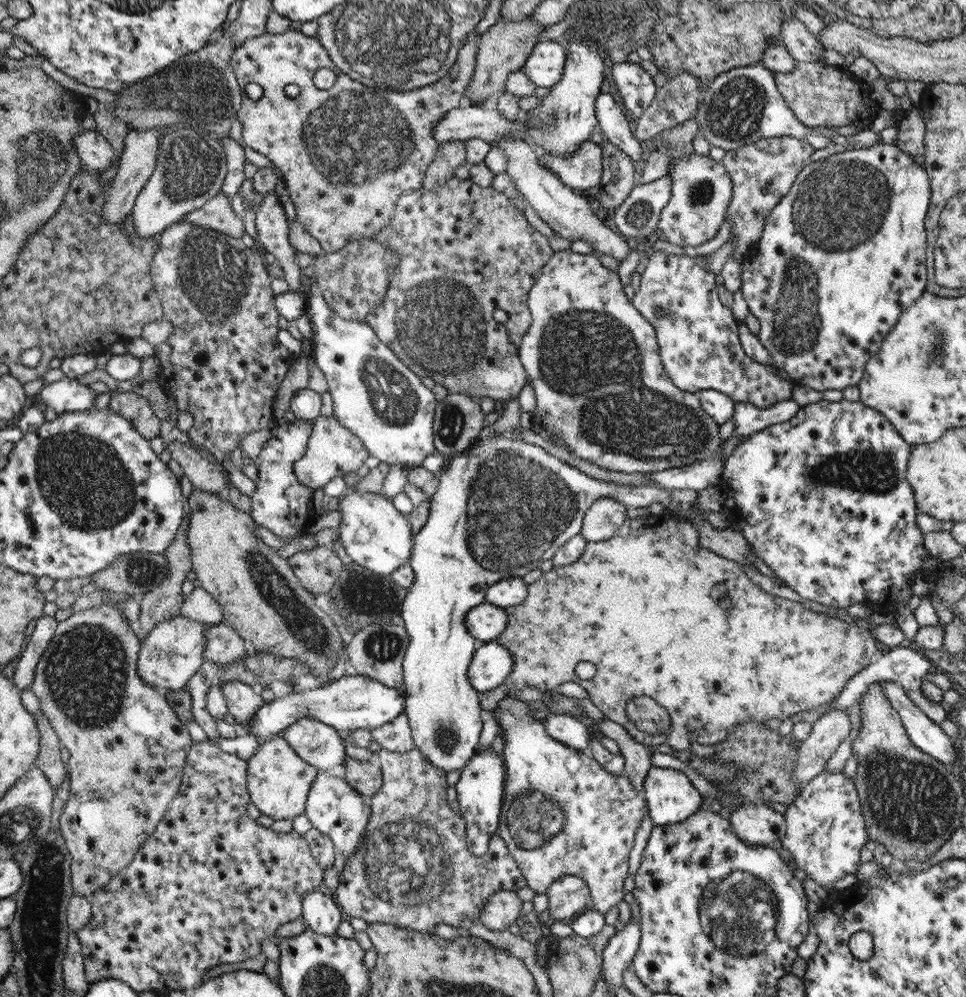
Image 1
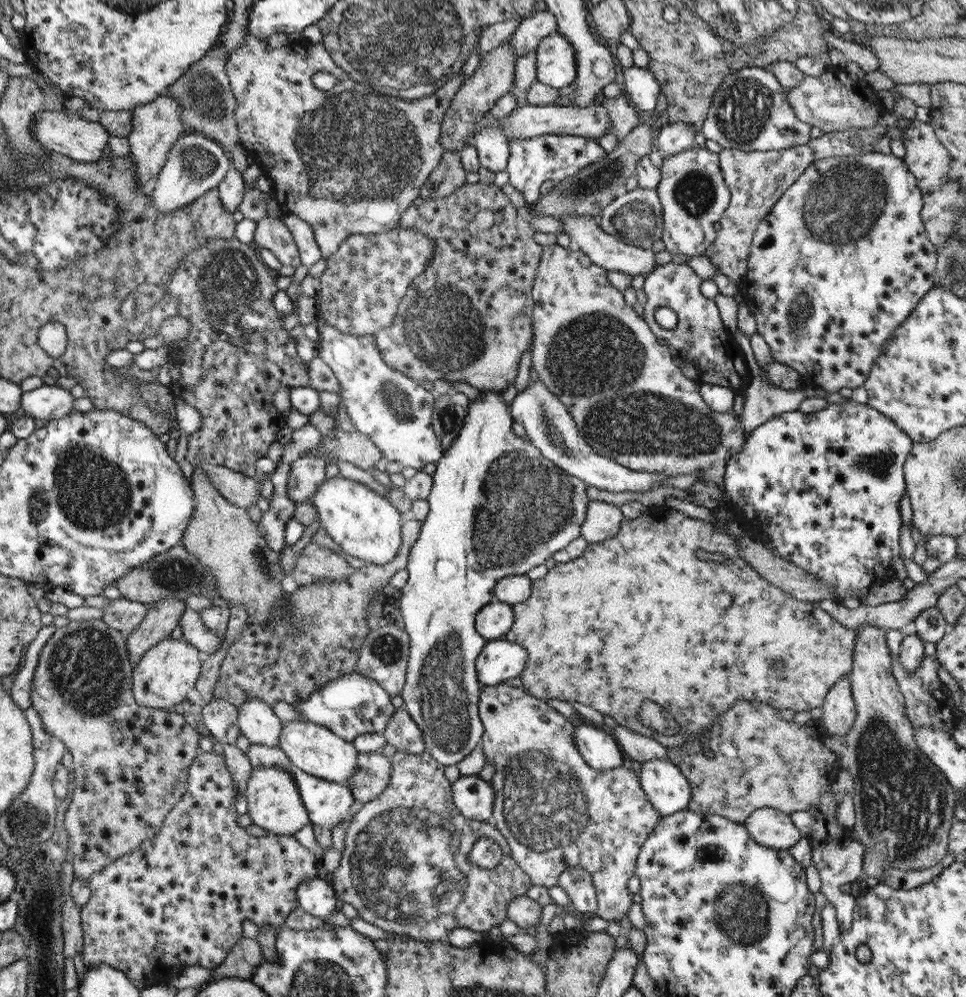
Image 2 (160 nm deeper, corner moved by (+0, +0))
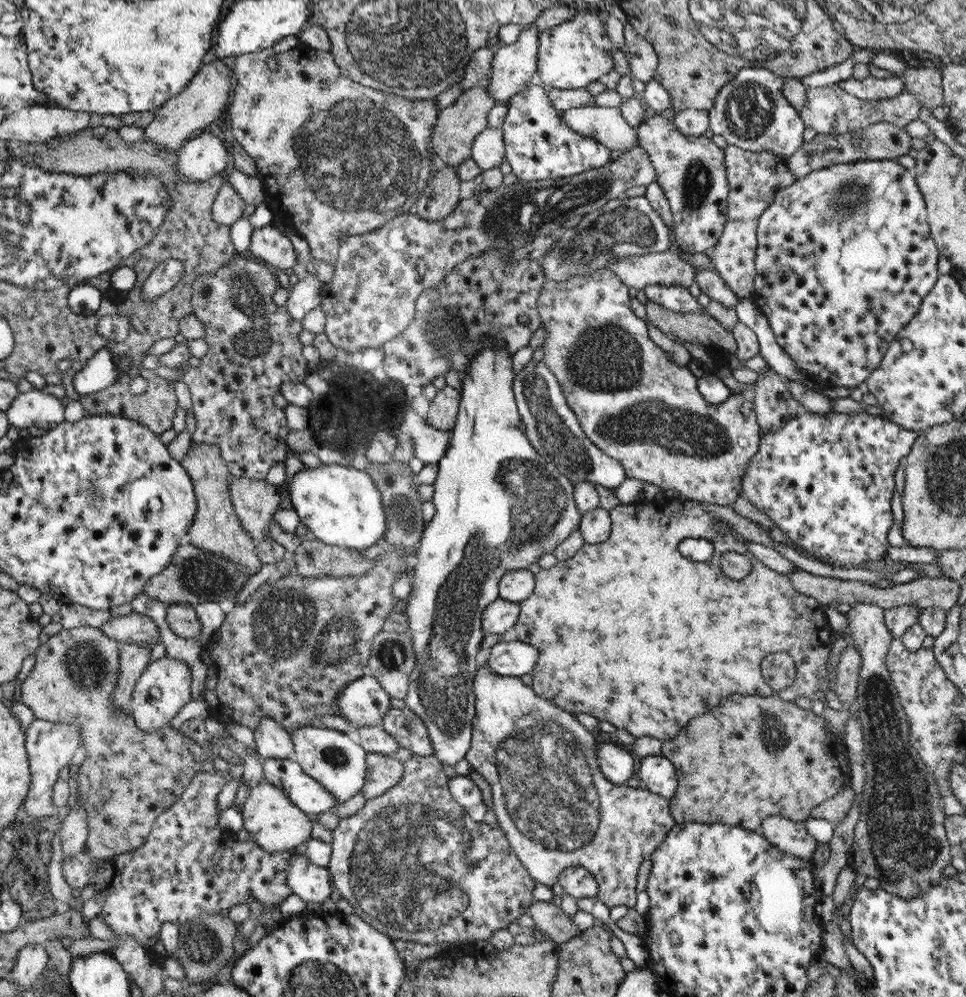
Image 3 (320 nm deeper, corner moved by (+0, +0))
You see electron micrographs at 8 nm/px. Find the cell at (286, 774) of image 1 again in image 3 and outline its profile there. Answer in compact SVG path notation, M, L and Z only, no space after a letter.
M265 781L251 787L248 798L240 810L243 818L243 828L248 830L250 841L259 844L268 852L282 852L302 847L311 838L311 816L300 809L287 796L287 793L279 788L279 785Z

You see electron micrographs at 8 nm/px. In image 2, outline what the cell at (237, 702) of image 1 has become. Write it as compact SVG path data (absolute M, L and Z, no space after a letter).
M249 697L249 700L241 704L237 724L251 744L279 746L284 723L271 706L259 698Z

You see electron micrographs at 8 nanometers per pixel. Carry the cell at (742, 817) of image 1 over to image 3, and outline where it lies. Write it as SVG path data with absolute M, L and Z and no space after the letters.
M779 814L765 818L758 832L780 850L809 861L818 846L803 822L794 822Z

